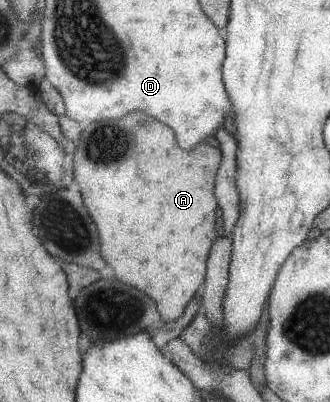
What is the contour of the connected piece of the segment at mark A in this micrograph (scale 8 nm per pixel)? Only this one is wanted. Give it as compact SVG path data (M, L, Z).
M137 110L137 112L127 114L127 116L119 118L119 120L97 121L84 126L81 142L77 143L79 150L77 150L77 154L74 154L73 177L77 176L83 200L87 204L87 208L91 210L91 216L95 218L95 222L99 222L99 230L101 230L101 238L103 238L103 256L107 260L111 260L111 266L115 268L119 280L129 282L131 286L143 290L145 294L155 300L165 322L179 320L185 314L185 310L187 310L191 300L195 298L195 295L200 292L207 281L209 252L211 252L211 246L213 246L215 238L219 236L217 234L217 208L219 208L219 202L217 202L217 196L215 196L215 182L217 182L215 176L219 174L219 168L223 164L224 156L221 149L219 150L217 146L213 146L213 144L209 144L206 141L201 142L191 152L187 152L179 145L175 134L163 122L159 122L159 120L151 118L151 116L147 116L145 112Z

